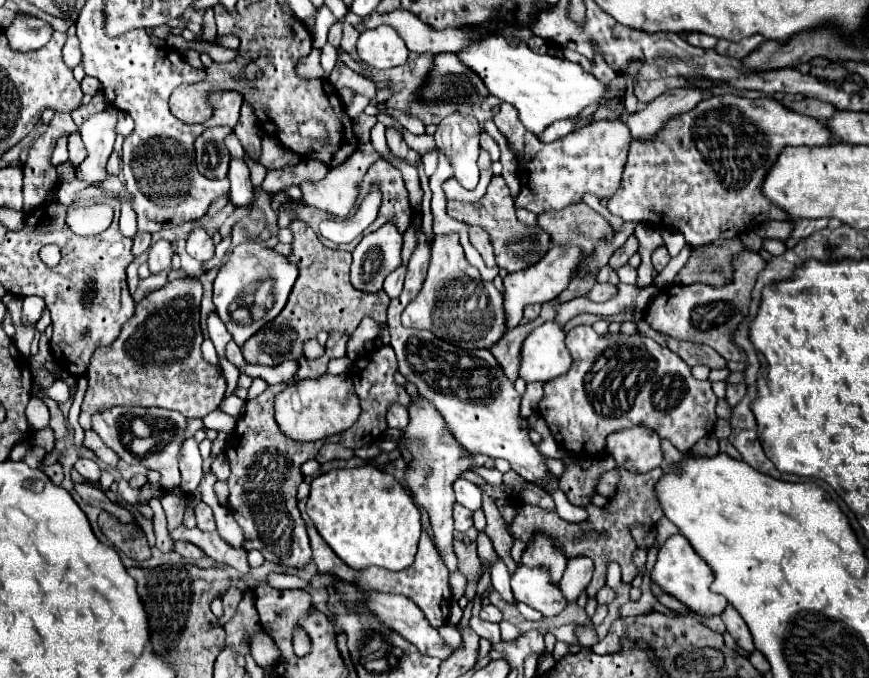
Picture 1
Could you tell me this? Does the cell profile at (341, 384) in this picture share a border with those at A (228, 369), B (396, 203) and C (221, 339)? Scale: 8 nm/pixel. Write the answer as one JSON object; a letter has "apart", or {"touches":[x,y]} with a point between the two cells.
{"A":"apart","B":"apart","C":"apart"}

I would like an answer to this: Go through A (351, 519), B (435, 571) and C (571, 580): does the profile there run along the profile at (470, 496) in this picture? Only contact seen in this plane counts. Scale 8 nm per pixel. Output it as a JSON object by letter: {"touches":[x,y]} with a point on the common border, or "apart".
{"A":"apart","B":"apart","C":"apart"}

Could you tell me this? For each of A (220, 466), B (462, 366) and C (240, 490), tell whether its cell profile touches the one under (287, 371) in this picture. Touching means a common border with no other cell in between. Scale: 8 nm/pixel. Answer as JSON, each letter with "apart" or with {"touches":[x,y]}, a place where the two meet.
{"A":"apart","B":"apart","C":{"touches":[279,383]}}

